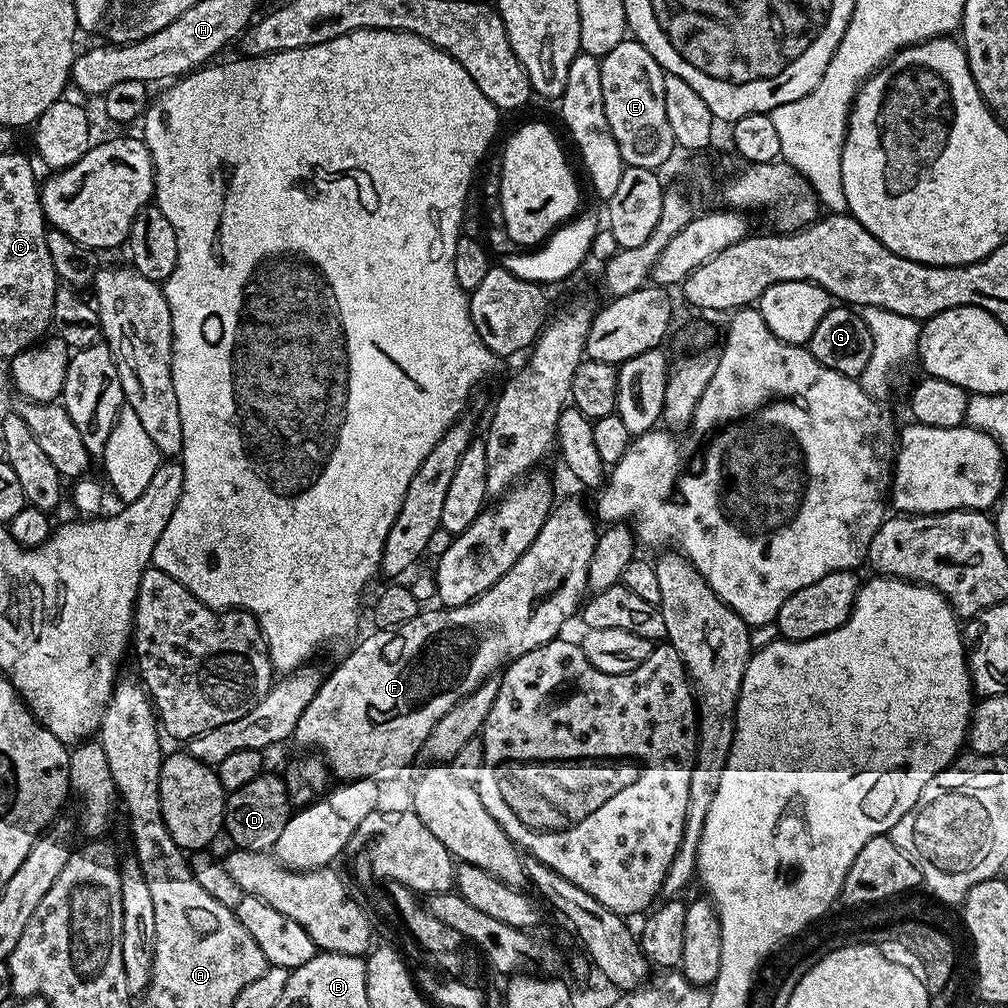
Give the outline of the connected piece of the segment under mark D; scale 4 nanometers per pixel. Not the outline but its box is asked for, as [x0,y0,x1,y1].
[223,774,294,852]

